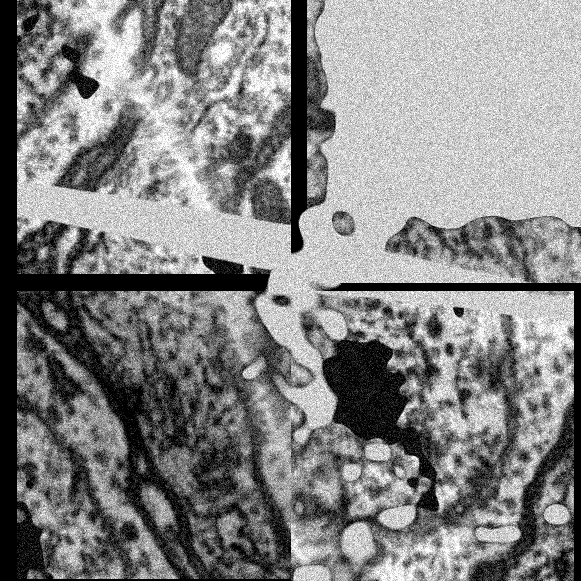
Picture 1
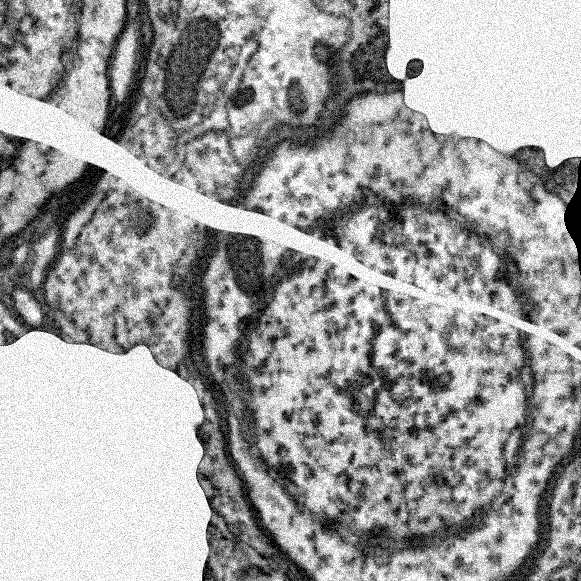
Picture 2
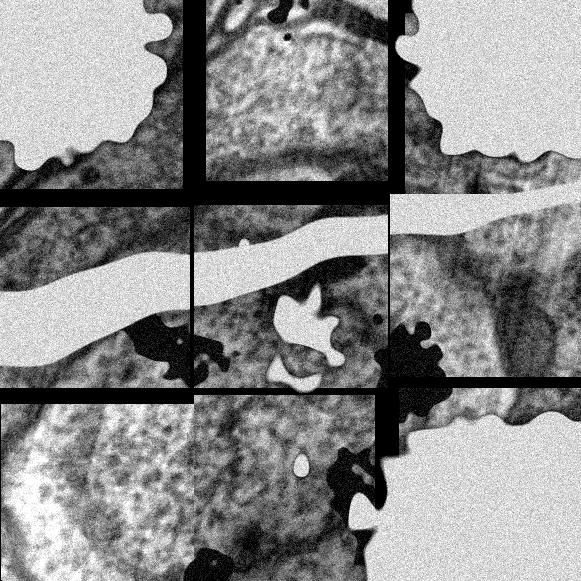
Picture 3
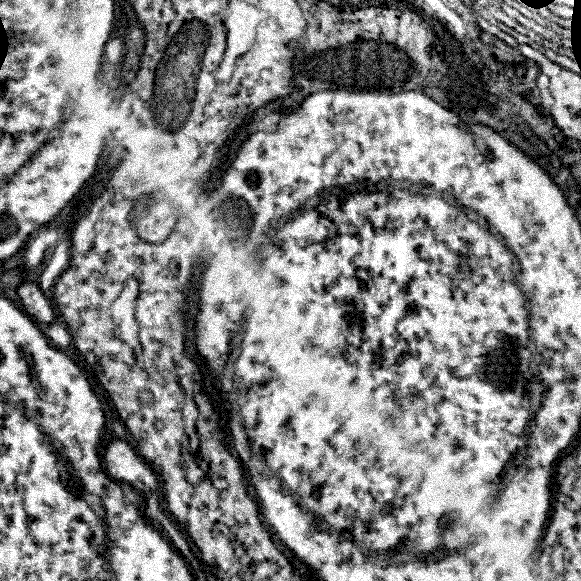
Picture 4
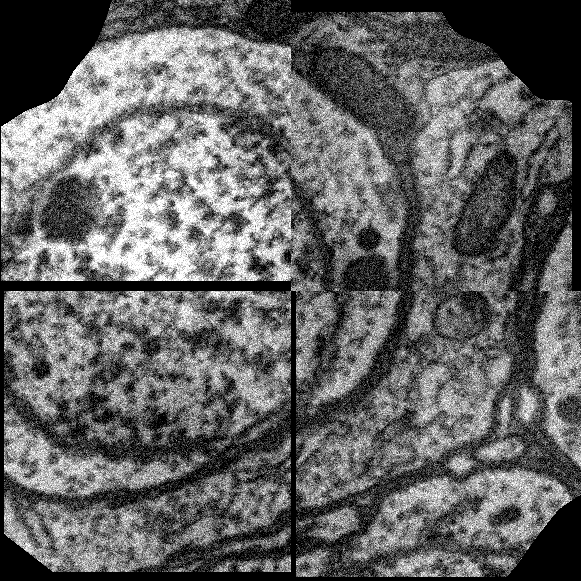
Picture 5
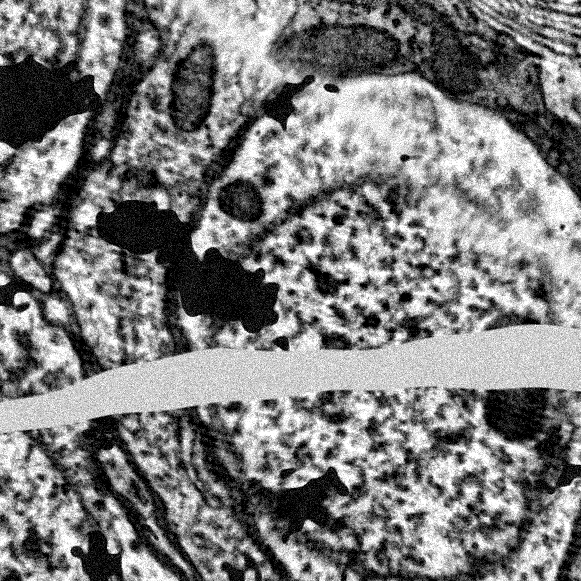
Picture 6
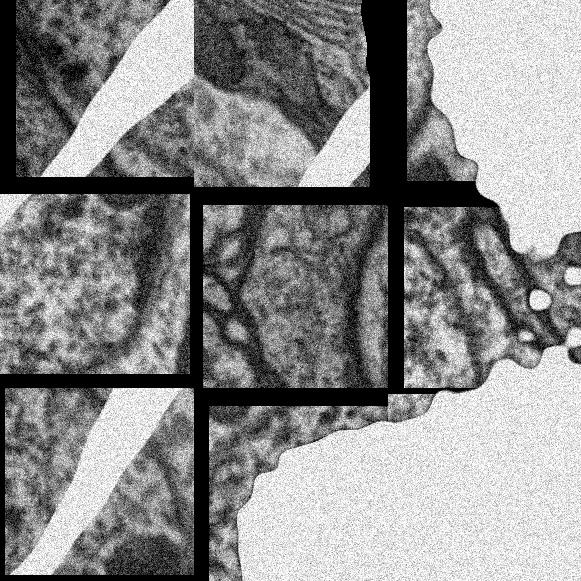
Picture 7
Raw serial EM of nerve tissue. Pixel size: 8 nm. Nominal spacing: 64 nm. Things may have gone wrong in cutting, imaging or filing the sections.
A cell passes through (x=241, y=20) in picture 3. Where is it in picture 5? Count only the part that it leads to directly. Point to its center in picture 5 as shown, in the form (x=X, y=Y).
(x=499, y=451)

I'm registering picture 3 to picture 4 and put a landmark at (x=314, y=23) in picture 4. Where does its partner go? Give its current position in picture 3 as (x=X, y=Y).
(x=557, y=275)

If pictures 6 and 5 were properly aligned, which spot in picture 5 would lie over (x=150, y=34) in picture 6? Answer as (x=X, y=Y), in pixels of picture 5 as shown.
(x=549, y=196)

